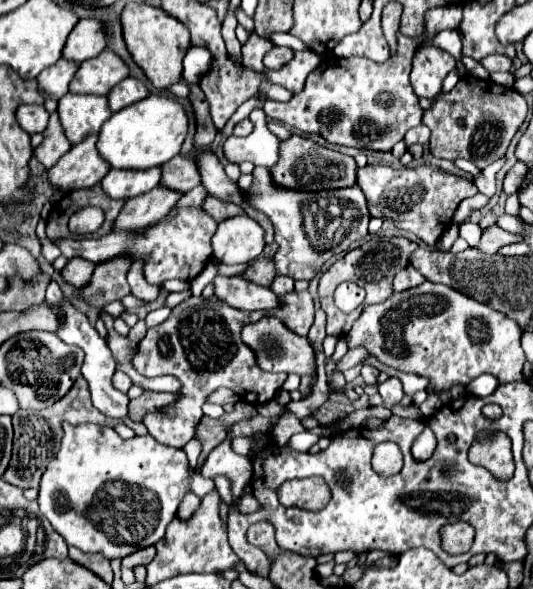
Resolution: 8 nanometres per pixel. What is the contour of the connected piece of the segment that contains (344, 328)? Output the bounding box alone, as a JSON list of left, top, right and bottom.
[318,236,416,336]

